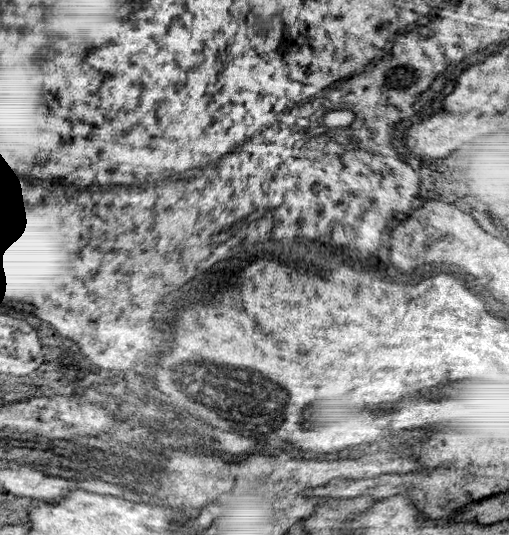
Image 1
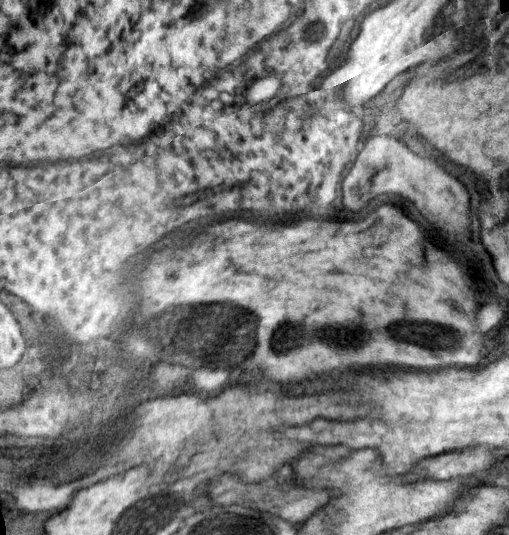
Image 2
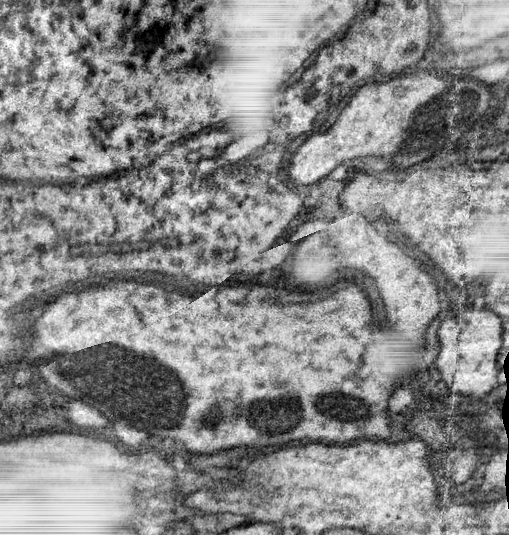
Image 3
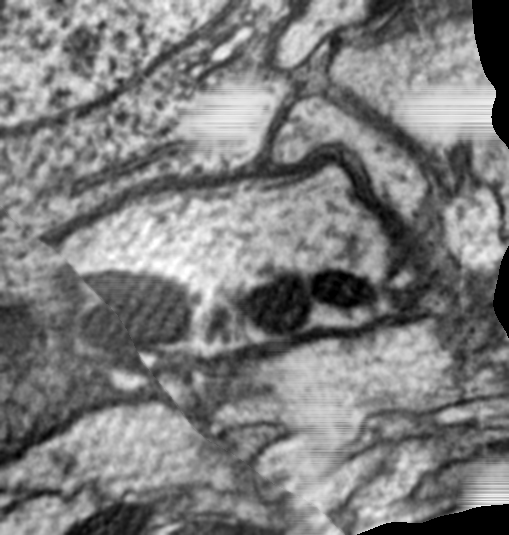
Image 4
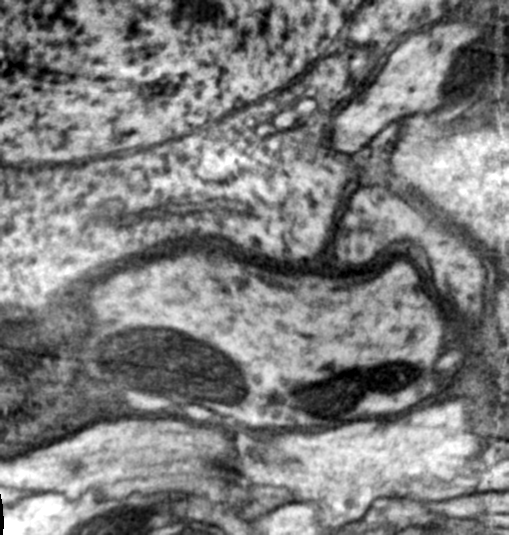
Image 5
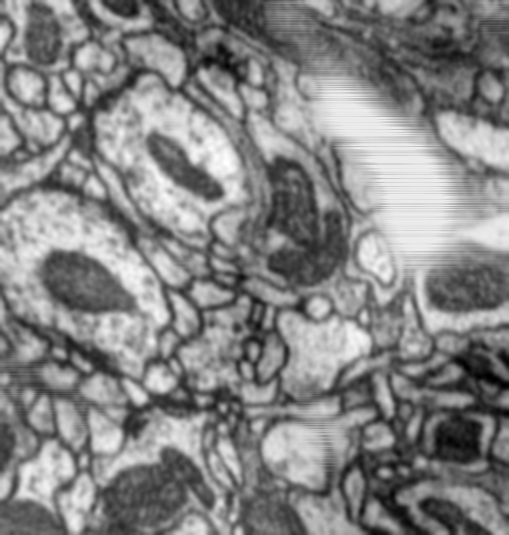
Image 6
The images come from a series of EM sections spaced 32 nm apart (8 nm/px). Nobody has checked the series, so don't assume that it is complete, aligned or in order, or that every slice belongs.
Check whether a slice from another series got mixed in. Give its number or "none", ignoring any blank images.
6

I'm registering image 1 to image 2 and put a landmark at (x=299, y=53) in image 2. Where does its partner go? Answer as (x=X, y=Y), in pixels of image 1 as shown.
(x=382, y=93)

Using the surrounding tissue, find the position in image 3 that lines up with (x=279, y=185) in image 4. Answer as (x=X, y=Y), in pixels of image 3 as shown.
(x=295, y=303)

